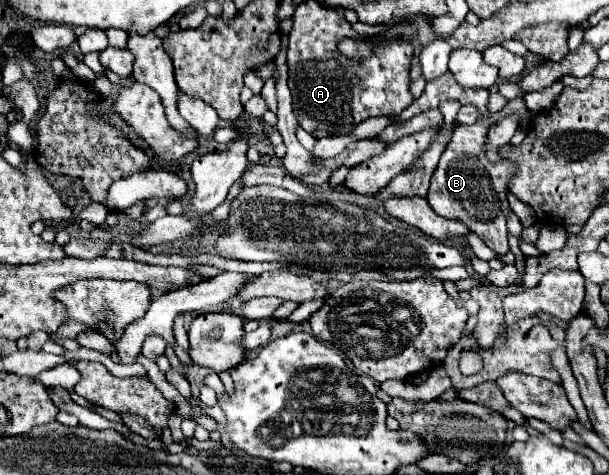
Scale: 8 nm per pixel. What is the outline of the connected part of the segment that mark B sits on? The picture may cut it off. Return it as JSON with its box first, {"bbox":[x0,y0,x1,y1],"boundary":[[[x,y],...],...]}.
{"bbox":[427,96,529,256],"boundary":[[[519,96],[515,100],[509,100],[509,106],[505,106],[501,112],[493,114],[493,118],[479,118],[471,126],[457,126],[453,132],[453,138],[443,152],[437,170],[431,176],[431,186],[427,192],[429,206],[443,218],[455,218],[463,222],[473,234],[477,234],[493,252],[505,256],[509,252],[507,244],[507,228],[505,218],[509,212],[507,202],[507,182],[511,180],[515,172],[515,164],[509,160],[491,164],[485,156],[485,138],[491,124],[499,122],[503,116],[515,116],[519,114],[519,126],[529,126],[529,110],[525,106],[525,100]]]}

